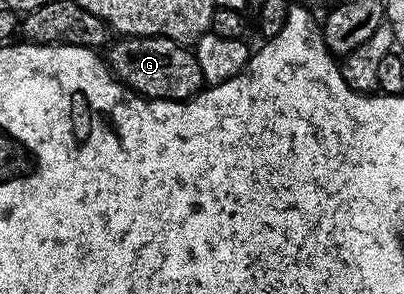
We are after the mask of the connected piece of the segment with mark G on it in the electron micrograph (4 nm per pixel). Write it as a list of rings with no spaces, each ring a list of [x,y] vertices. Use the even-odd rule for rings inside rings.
[[[130,36],[110,43],[107,63],[110,72],[125,87],[150,100],[187,101],[206,87],[203,70],[199,70],[196,51],[189,52],[184,43],[168,40],[166,36]]]

